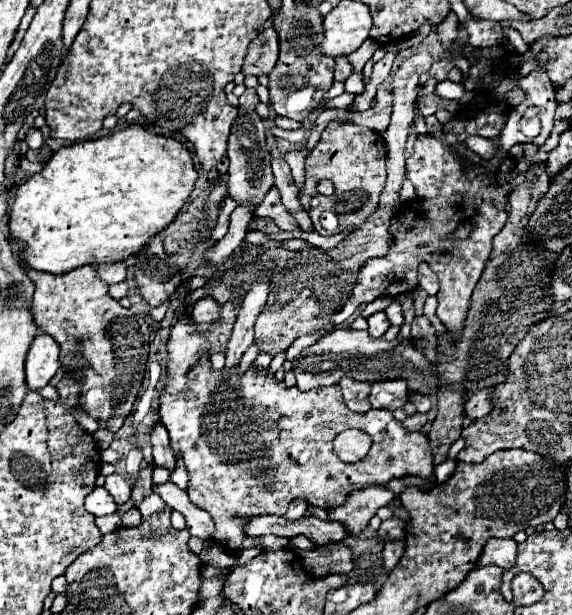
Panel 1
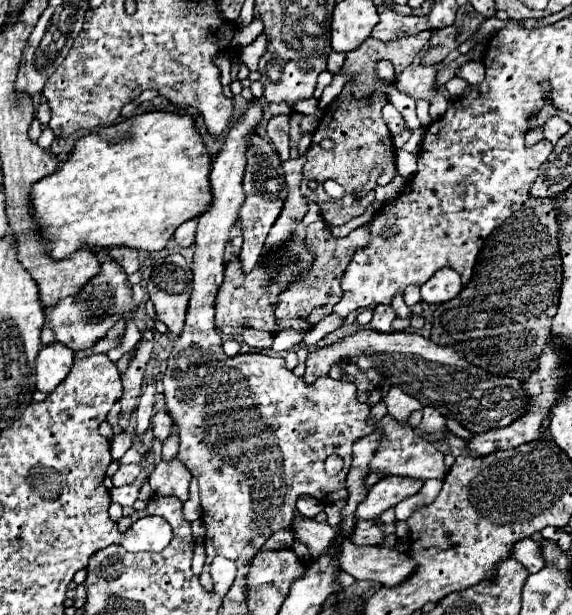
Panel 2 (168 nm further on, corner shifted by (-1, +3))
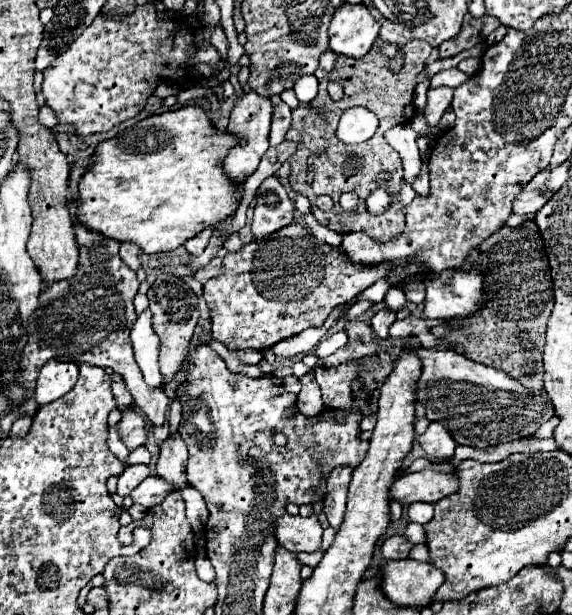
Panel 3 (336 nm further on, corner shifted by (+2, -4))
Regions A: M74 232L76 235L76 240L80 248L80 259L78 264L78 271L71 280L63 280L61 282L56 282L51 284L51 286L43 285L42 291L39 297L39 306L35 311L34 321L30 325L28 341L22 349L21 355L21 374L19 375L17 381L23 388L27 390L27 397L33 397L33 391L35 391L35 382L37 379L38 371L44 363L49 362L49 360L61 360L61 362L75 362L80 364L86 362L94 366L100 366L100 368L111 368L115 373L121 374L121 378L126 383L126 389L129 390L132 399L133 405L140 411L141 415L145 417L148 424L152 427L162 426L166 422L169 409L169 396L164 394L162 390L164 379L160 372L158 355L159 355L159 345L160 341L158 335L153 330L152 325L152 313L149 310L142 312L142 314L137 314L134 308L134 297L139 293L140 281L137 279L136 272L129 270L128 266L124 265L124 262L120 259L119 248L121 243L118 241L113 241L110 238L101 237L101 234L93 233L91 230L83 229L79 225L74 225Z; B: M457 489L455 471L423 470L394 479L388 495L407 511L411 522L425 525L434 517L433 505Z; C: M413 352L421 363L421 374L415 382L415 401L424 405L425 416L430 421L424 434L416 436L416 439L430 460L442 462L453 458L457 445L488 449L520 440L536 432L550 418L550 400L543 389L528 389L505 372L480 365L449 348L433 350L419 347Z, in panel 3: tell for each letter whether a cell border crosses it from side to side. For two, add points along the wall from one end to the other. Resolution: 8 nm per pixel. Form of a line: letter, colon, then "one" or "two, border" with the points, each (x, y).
A: two, border (139, 315), (129, 332), (135, 362), (143, 380), (150, 388), (161, 387)
B: two, border (432, 505), (426, 501), (413, 501), (404, 508)
C: two, border (430, 421), (436, 420), (457, 444)

